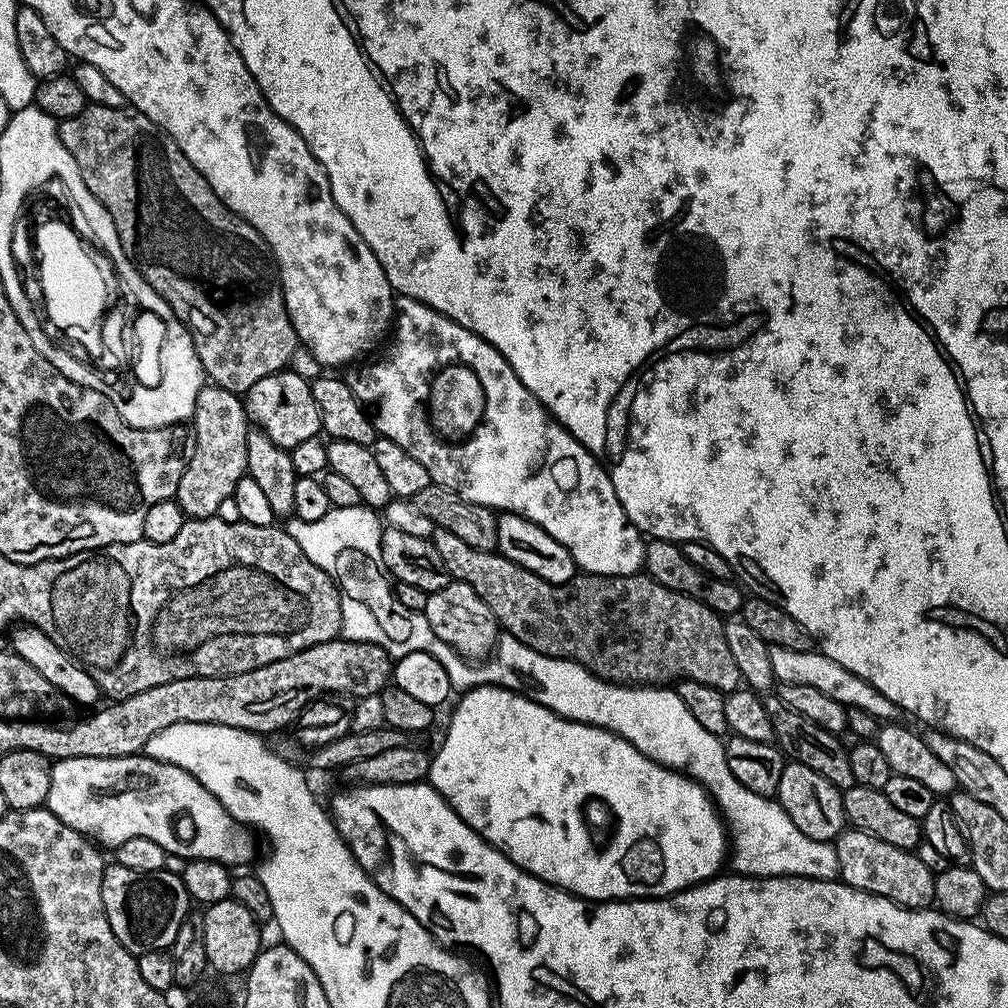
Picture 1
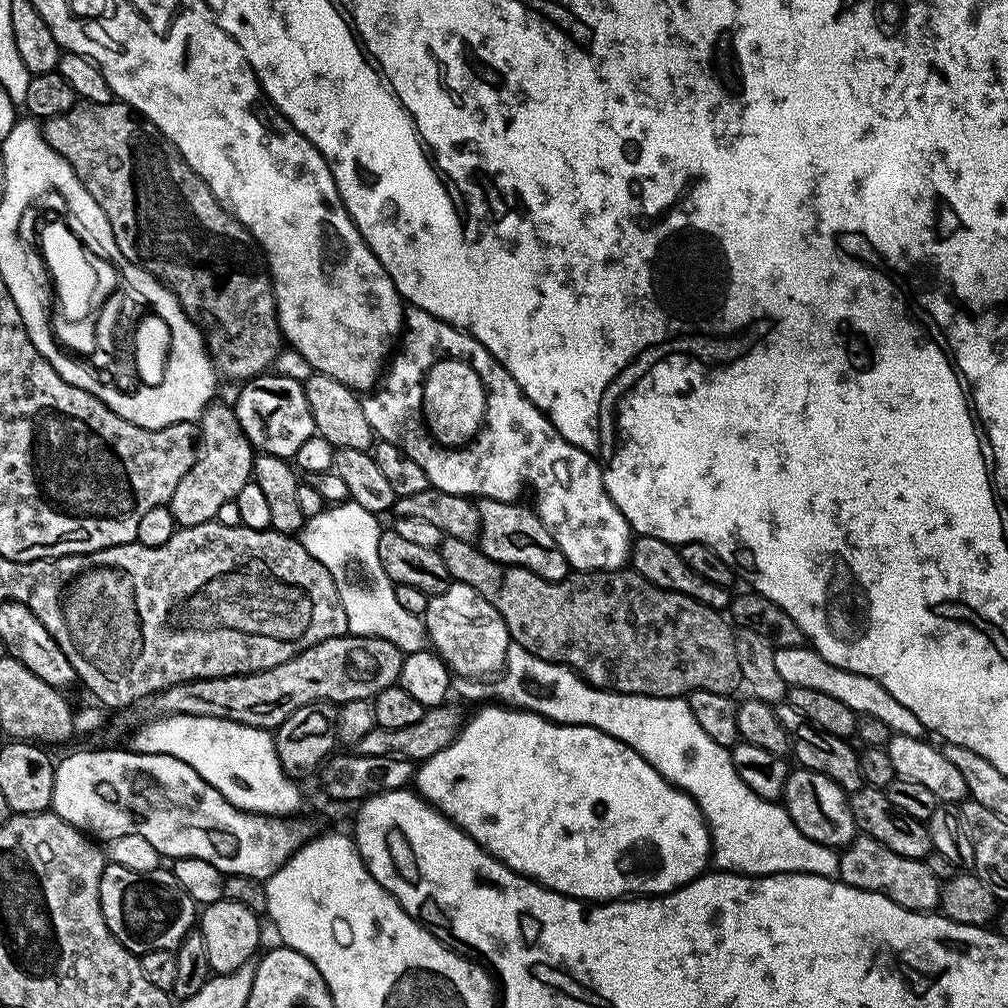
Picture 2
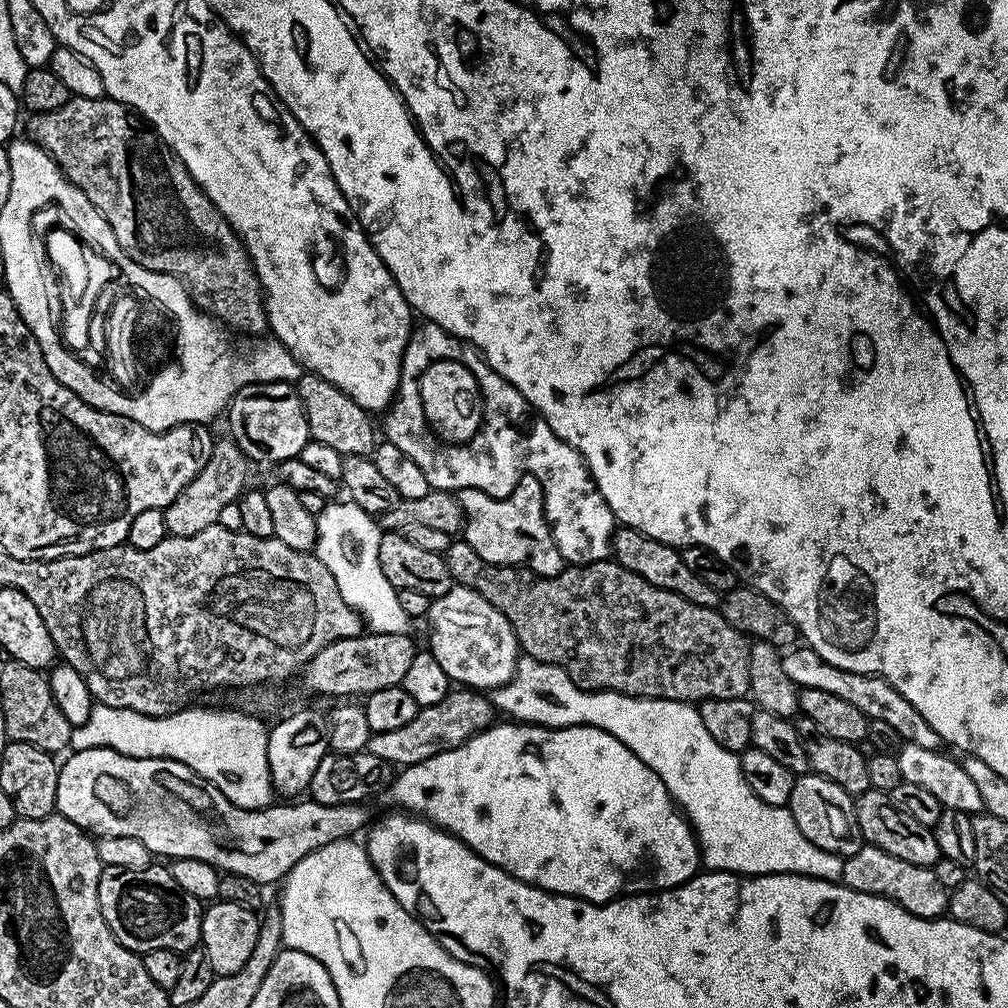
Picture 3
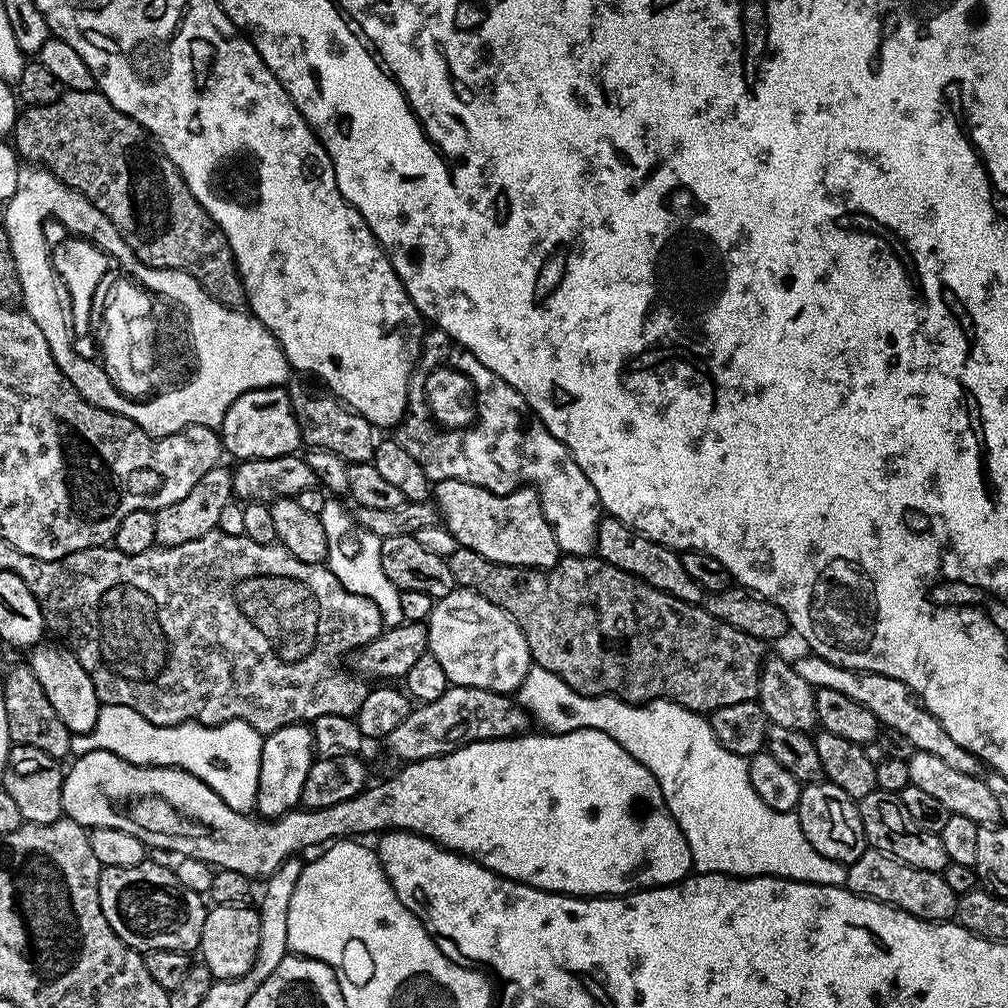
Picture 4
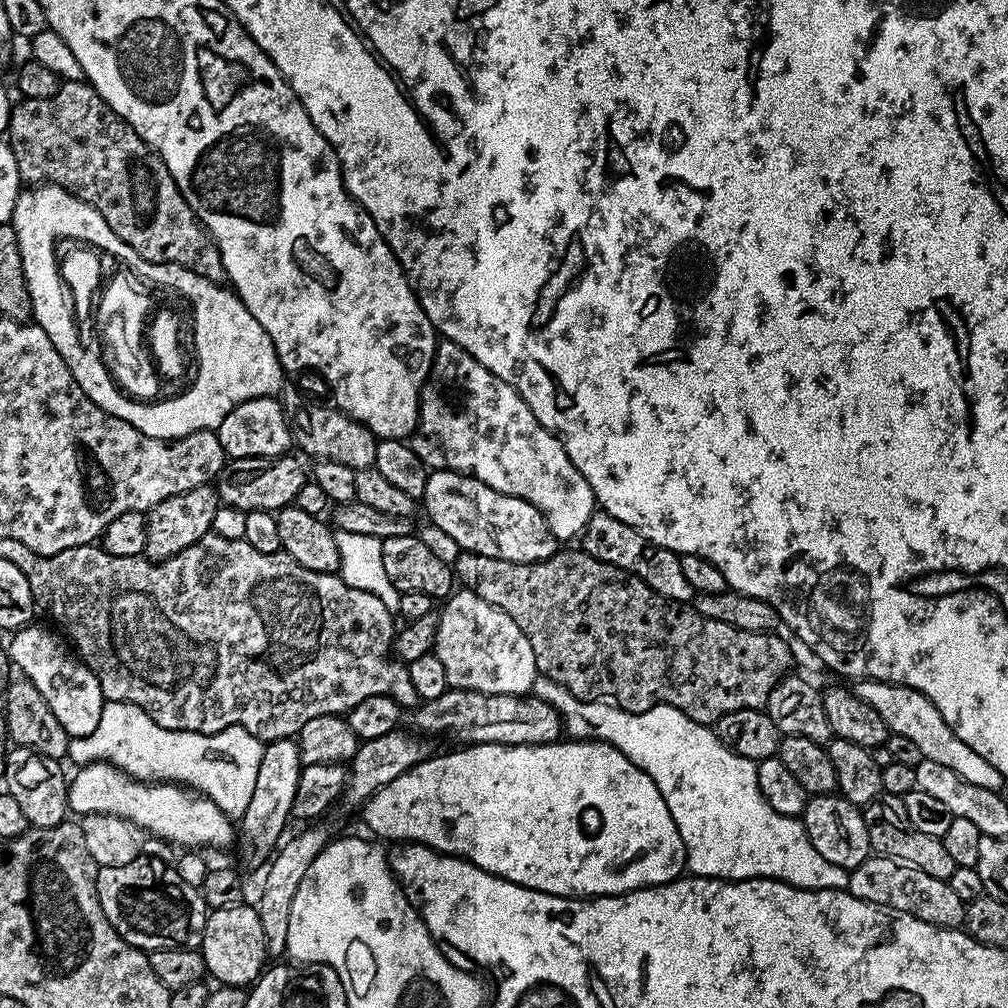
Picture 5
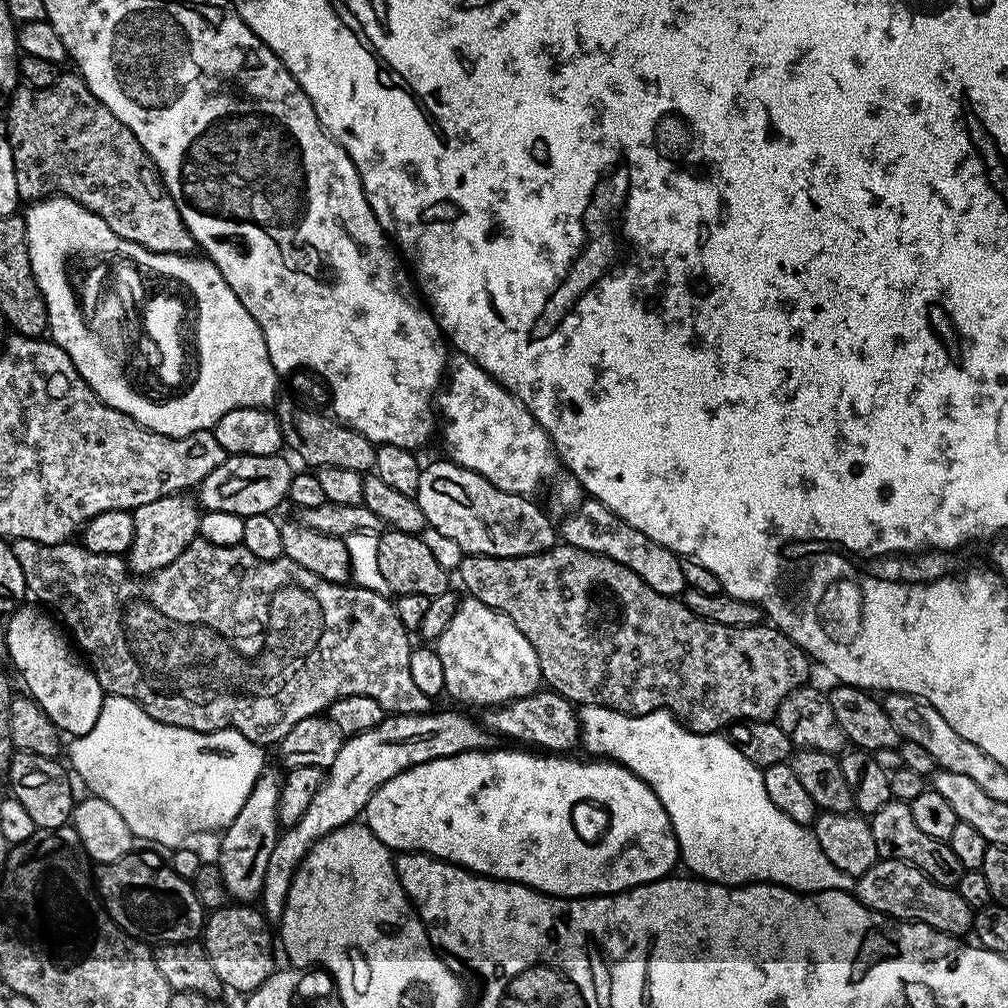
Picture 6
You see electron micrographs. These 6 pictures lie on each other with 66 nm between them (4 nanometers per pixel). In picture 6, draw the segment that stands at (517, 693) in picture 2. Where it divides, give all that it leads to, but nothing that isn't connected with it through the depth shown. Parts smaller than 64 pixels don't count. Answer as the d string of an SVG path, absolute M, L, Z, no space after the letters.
M584 706L578 715L583 747L592 752L609 752L615 763L629 768L650 786L650 790L654 790L654 794L658 794L658 802L662 802L676 835L680 860L693 877L729 886L767 882L805 894L826 890L853 891L853 876L838 870L838 866L826 858L811 827L794 823L770 802L763 771L756 768L750 758L744 757L727 735L692 732L667 710L645 716L627 716L613 708Z

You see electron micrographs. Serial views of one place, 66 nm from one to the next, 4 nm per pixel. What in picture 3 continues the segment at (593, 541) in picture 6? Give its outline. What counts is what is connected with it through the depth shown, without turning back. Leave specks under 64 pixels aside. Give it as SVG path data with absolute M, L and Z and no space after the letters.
M620 526L612 534L612 556L617 564L638 574L638 578L646 578L646 582L650 582L650 586L670 590L698 606L719 609L721 593L716 592L714 586L706 586L706 582L702 582L702 578L698 578L698 574L694 574L694 570L686 567L686 562L682 562L680 552L668 544L658 542L633 528Z

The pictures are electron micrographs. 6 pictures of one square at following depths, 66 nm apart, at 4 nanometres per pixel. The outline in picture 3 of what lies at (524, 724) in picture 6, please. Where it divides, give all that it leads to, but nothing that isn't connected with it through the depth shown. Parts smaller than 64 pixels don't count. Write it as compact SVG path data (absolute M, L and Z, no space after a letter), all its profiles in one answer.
M461 687L459 690L448 691L442 702L421 708L418 714L414 714L413 720L406 722L406 726L401 726L399 730L372 733L366 751L393 766L426 762L426 758L454 750L465 744L471 736L485 732L492 727L497 716L491 699L483 691Z

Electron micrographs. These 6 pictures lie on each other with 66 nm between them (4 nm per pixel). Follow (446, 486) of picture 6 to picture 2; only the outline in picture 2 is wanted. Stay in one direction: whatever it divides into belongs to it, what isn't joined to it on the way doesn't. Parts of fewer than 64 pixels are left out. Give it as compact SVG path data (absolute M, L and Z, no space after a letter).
M481 499L480 538L478 547L492 560L503 564L516 564L519 568L530 570L547 580L565 580L570 569L562 550L558 550L558 542L550 538L550 530L536 513L535 507L524 505L524 502L510 500Z

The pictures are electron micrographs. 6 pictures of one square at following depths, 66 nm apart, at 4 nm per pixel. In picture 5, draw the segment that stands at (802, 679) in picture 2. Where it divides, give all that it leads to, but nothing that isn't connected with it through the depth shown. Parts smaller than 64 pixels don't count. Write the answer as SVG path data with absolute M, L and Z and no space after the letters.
M857 680L854 691L858 698L862 698L862 702L870 702L870 706L878 710L878 715L882 722L886 722L889 733L910 738L910 742L915 742L918 750L922 750L925 760L938 762L938 766L954 770L958 778L973 786L982 786L982 790L1001 791L1002 781L998 770L994 770L994 766L990 766L990 762L986 762L982 754L970 750L970 746L966 746L966 742L962 742L962 738L958 738L958 734L954 734L954 730L946 726L942 714L938 714L930 698L926 698L918 690L907 688L905 684L891 684L881 680Z

